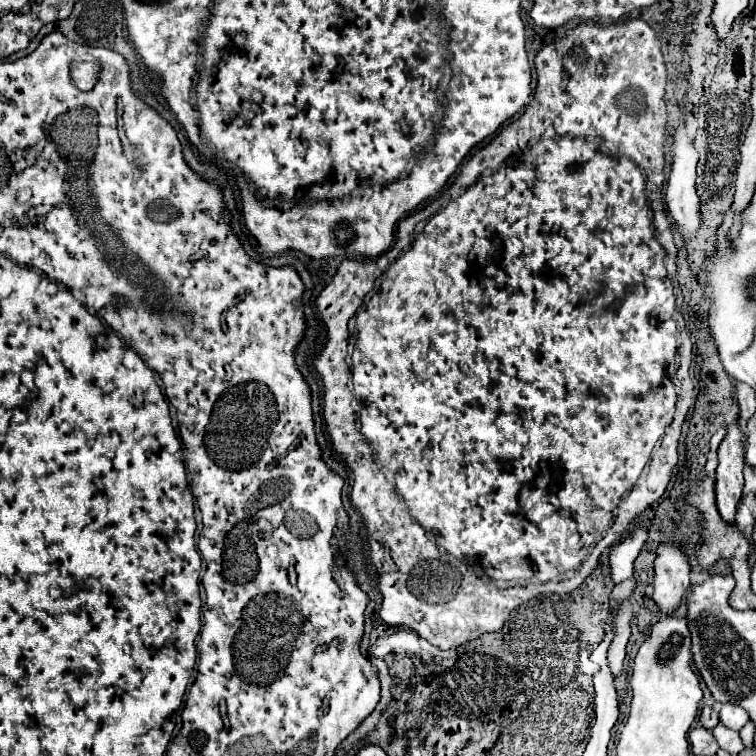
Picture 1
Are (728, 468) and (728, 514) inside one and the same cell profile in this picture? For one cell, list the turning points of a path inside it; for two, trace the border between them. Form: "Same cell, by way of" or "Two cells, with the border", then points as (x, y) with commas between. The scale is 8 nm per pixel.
Same cell, by way of (728, 491)

